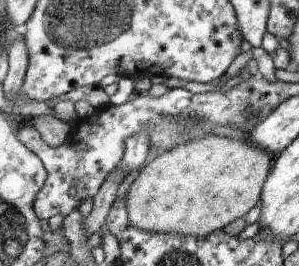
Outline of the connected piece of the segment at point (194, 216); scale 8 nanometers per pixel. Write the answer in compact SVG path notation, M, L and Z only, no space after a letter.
M214 134L179 145L147 162L126 190L126 209L130 223L151 234L209 237L211 233L244 217L262 200L264 186L272 171L272 158L275 156L249 144L248 140L231 140Z

